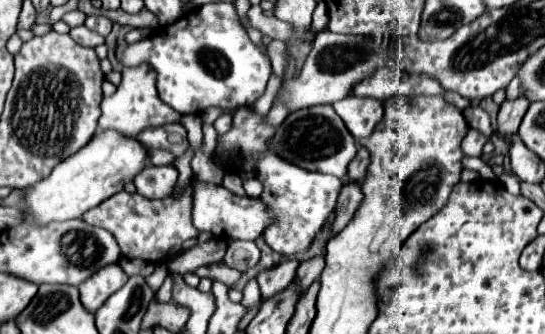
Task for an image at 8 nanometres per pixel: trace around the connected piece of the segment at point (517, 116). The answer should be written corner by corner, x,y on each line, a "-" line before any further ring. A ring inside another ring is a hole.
523,91
519,93
519,99
505,99
501,103
501,109
499,109
499,117
497,117
497,133
501,137
509,137
509,135
515,135
517,129
519,129
519,123
525,115
525,111
529,109
529,99
525,99

